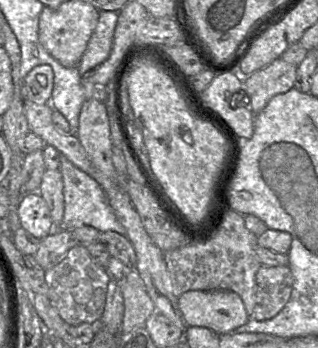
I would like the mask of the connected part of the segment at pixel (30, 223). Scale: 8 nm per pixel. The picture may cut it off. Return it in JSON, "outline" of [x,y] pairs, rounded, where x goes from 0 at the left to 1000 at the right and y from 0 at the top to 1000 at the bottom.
{"outline":[[[91,555],[66,572],[57,624],[60,647],[126,690],[170,661],[151,589],[123,555]]]}

